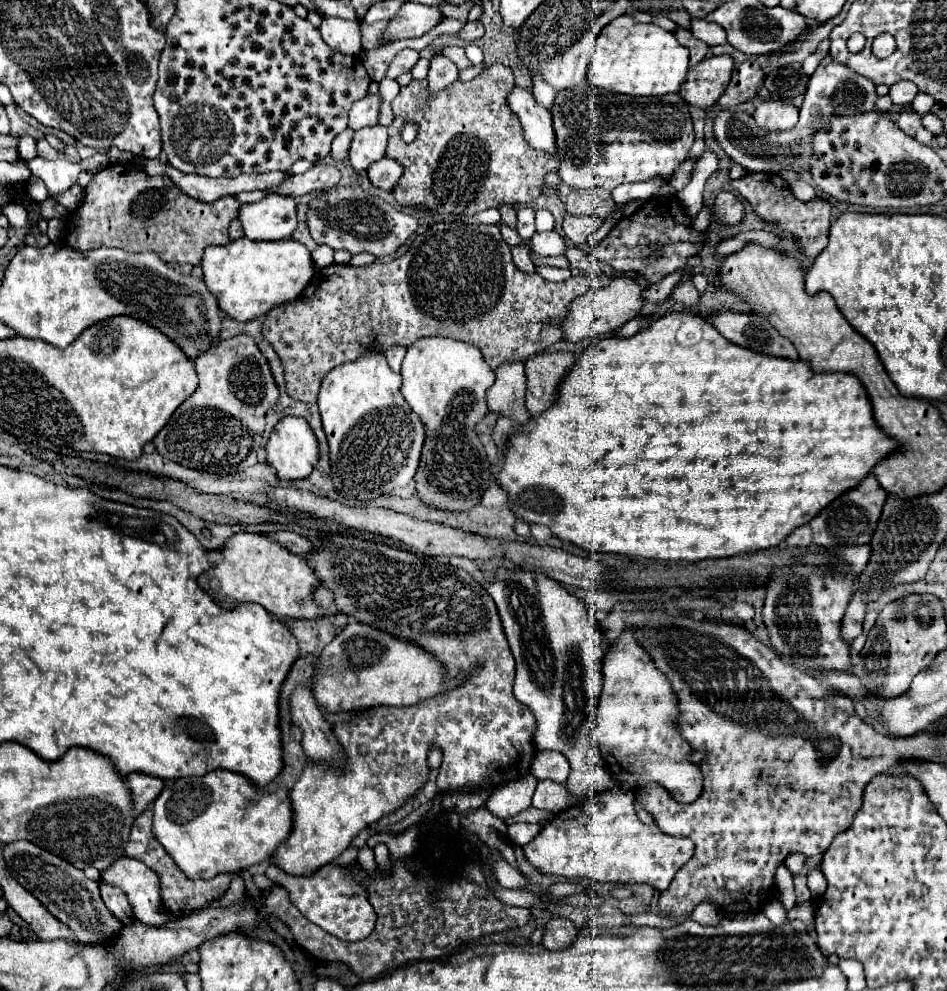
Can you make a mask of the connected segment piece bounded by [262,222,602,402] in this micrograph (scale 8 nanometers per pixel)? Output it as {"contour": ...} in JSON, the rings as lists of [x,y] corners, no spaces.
{"contour":[[[440,222],[430,226],[424,234],[418,234],[408,252],[390,264],[368,264],[362,268],[332,264],[318,270],[294,302],[268,312],[262,334],[280,354],[288,394],[300,402],[316,402],[320,382],[332,366],[356,360],[368,350],[382,352],[392,344],[410,346],[416,338],[424,336],[446,336],[474,344],[482,350],[484,360],[492,368],[502,362],[526,360],[560,342],[564,336],[562,322],[566,320],[572,302],[600,286],[602,282],[594,276],[572,276],[566,282],[550,284],[536,272],[520,272],[512,264],[510,246],[502,240],[500,228],[496,226]]]}

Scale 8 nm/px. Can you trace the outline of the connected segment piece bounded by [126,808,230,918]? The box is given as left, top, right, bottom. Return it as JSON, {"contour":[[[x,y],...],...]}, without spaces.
{"contour":[[[148,808],[136,818],[136,822],[132,826],[132,834],[130,834],[132,840],[126,846],[126,856],[132,856],[136,860],[144,860],[144,864],[160,876],[160,896],[162,896],[162,906],[166,908],[166,914],[174,916],[174,918],[182,918],[186,914],[192,914],[192,912],[204,908],[210,900],[218,900],[228,890],[230,874],[216,874],[210,880],[192,880],[192,878],[188,878],[176,866],[176,862],[168,856],[168,852],[164,852],[164,846],[158,840],[152,842],[152,838],[154,838],[154,834],[152,834],[152,816],[154,814]]]}

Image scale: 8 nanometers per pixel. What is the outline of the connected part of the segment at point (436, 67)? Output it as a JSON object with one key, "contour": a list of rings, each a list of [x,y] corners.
{"contour":[[[438,54],[430,60],[430,70],[428,70],[428,86],[432,88],[432,92],[442,90],[444,86],[450,86],[454,80],[458,78],[458,68],[452,60],[448,60],[446,56]]]}

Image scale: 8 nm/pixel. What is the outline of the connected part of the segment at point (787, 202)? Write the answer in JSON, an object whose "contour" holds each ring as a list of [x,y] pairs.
{"contour":[[[750,172],[740,180],[732,180],[732,188],[738,190],[756,210],[756,214],[768,222],[778,224],[778,228],[790,236],[800,238],[802,248],[808,256],[816,258],[828,244],[828,230],[832,222],[832,206],[826,200],[812,200],[812,202],[800,202],[792,196],[790,186],[778,176],[778,174],[758,174]]]}

